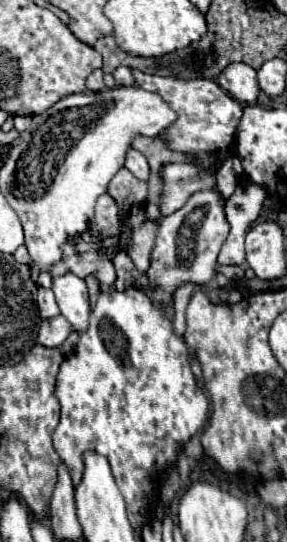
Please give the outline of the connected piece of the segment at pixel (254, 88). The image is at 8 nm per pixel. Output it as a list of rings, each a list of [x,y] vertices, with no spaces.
[[[244,63],[228,65],[216,81],[230,97],[244,105],[252,105],[258,101],[260,85],[256,83],[256,71]]]

